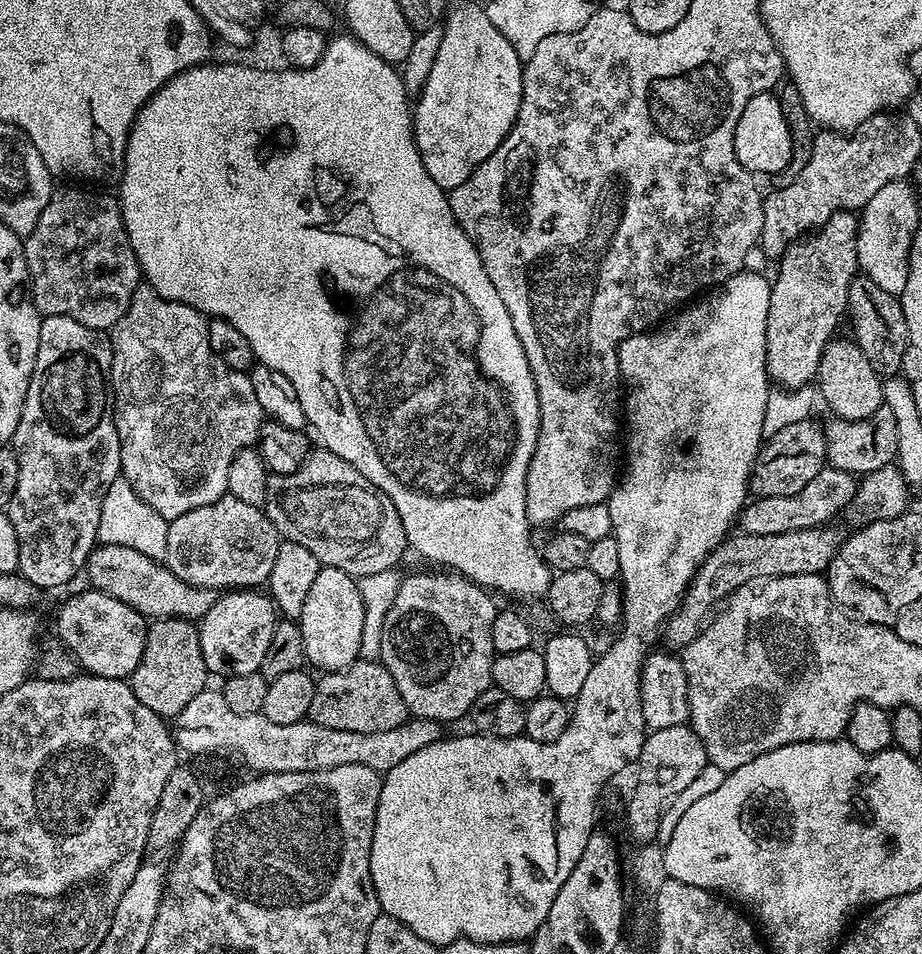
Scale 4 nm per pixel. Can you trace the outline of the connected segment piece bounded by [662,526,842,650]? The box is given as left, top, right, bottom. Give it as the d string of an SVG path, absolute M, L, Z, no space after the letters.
M836 526L811 528L810 530L790 530L790 534L743 534L729 535L708 557L700 563L687 592L684 593L676 613L662 629L662 640L669 649L682 650L700 633L706 621L713 615L717 606L731 596L738 586L746 582L771 576L789 576L790 574L827 573L834 554L838 554L842 535Z

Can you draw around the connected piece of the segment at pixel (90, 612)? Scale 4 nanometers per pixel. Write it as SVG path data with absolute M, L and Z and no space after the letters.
M87 591L70 597L57 610L55 635L87 675L128 680L142 662L149 621L134 606L126 606L126 602L110 594Z

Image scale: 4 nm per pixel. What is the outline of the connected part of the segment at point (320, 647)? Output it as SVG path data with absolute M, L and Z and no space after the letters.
M321 567L318 578L310 585L310 594L306 594L306 606L302 606L298 621L302 639L306 641L307 663L324 672L337 672L356 663L362 646L363 621L364 603L359 583L342 570Z

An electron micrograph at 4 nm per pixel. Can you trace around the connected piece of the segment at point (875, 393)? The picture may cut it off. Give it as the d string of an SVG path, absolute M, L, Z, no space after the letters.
M855 339L829 340L820 359L820 368L816 372L818 396L828 403L833 417L841 420L868 420L878 409L884 407L884 380L870 366L866 354L857 346Z

